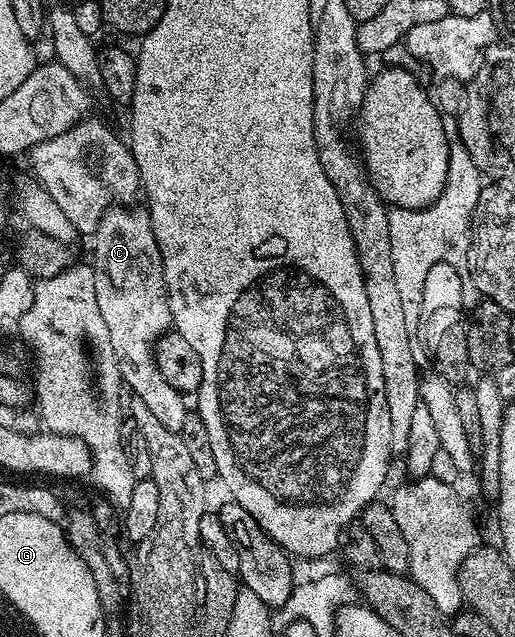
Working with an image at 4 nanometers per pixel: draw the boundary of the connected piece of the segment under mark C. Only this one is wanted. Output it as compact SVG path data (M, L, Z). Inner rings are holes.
M115 205L106 210L102 214L102 220L97 229L95 229L92 236L92 242L94 242L94 260L92 260L92 266L94 269L94 276L96 277L96 301L100 304L100 313L104 317L104 325L109 333L109 343L113 349L114 357L116 359L117 367L119 369L121 382L128 388L130 387L132 394L137 400L146 405L146 408L155 415L168 430L181 432L184 417L188 414L188 407L184 403L185 396L164 379L164 375L160 373L158 363L154 359L154 346L158 340L167 334L172 327L174 318L172 317L172 309L170 308L170 298L166 292L166 282L164 281L164 265L162 264L162 258L160 257L160 249L156 245L156 233L152 233L152 221L150 220L150 213L142 205Z

